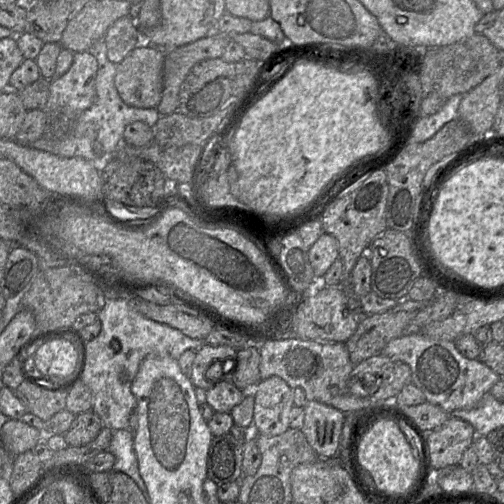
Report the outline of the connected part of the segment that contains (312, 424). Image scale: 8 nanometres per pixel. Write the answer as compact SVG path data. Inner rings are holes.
M307 401L303 407L301 432L319 458L336 455L344 422L344 413L317 401Z

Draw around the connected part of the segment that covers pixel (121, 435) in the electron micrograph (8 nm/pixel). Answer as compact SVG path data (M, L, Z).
M129 429L113 431L107 450L115 457L113 471L123 472L131 477L147 498L147 488L139 473L138 462L134 451L133 432Z

